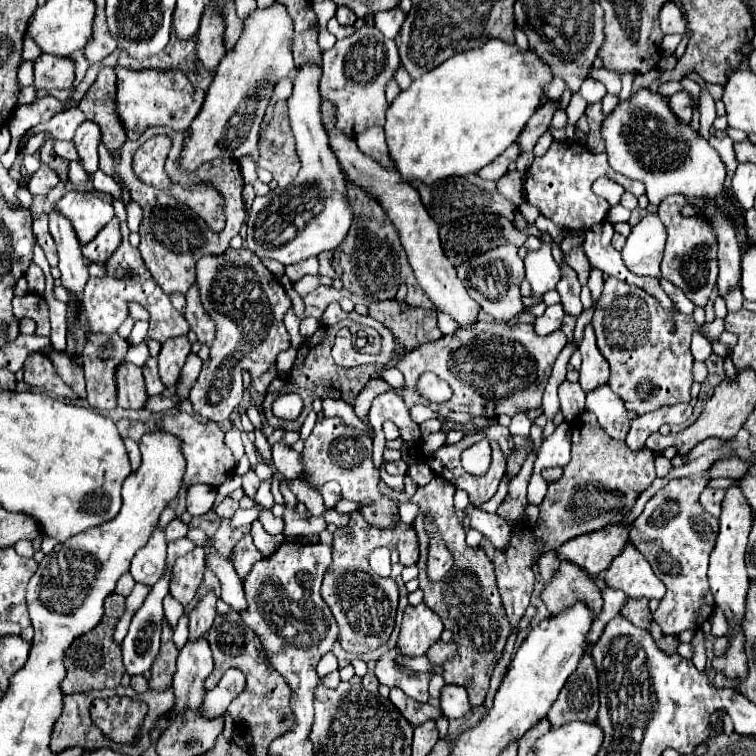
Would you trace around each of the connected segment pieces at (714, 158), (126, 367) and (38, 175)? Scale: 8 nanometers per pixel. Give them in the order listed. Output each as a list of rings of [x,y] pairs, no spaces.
[[[640,88],[630,98],[620,100],[612,114],[602,122],[602,138],[610,166],[632,180],[640,180],[646,186],[646,196],[654,208],[658,208],[666,196],[682,194],[686,198],[720,202],[718,208],[732,218],[734,226],[736,218],[744,214],[740,206],[732,204],[726,192],[726,166],[720,154],[690,124],[676,118],[668,98],[660,92]]]
[[[120,364],[116,368],[116,398],[118,406],[140,410],[148,398],[144,390],[144,378],[134,364]]]
[[[42,162],[40,170],[30,176],[30,180],[28,180],[28,190],[30,190],[32,194],[46,194],[46,192],[52,190],[58,182],[60,182],[58,174],[56,174],[46,162]]]

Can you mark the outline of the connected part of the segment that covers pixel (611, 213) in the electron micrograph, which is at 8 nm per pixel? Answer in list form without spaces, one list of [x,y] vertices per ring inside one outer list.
[[[616,204],[608,210],[608,222],[610,224],[618,224],[618,222],[628,222],[630,218],[630,210],[626,210],[622,204]]]

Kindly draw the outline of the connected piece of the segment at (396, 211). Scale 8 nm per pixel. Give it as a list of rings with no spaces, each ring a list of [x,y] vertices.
[[[322,100],[322,114],[324,114],[324,124],[326,124],[326,130],[330,136],[332,152],[336,154],[338,162],[344,166],[344,170],[346,170],[348,178],[352,178],[352,182],[356,182],[358,186],[368,190],[372,196],[380,198],[380,204],[384,206],[384,210],[388,212],[390,220],[394,222],[394,226],[398,230],[398,236],[400,236],[402,246],[406,250],[408,262],[416,274],[416,280],[422,286],[422,290],[426,292],[426,296],[432,300],[436,310],[450,314],[458,322],[460,328],[476,326],[480,304],[468,296],[468,292],[464,290],[464,284],[456,276],[456,268],[446,258],[446,254],[440,246],[440,238],[438,238],[438,224],[426,212],[418,190],[412,184],[408,184],[398,172],[384,170],[378,162],[368,158],[366,154],[362,154],[352,138],[340,134],[340,130],[336,130],[336,126],[332,126],[334,110],[332,110],[330,102]]]

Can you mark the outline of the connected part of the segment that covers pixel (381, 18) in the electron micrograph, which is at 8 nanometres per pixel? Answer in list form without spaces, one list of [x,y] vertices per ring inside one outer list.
[[[398,8],[386,10],[386,12],[376,12],[374,14],[374,26],[390,40],[394,40],[394,36],[400,32],[402,24],[404,24],[404,12]]]

